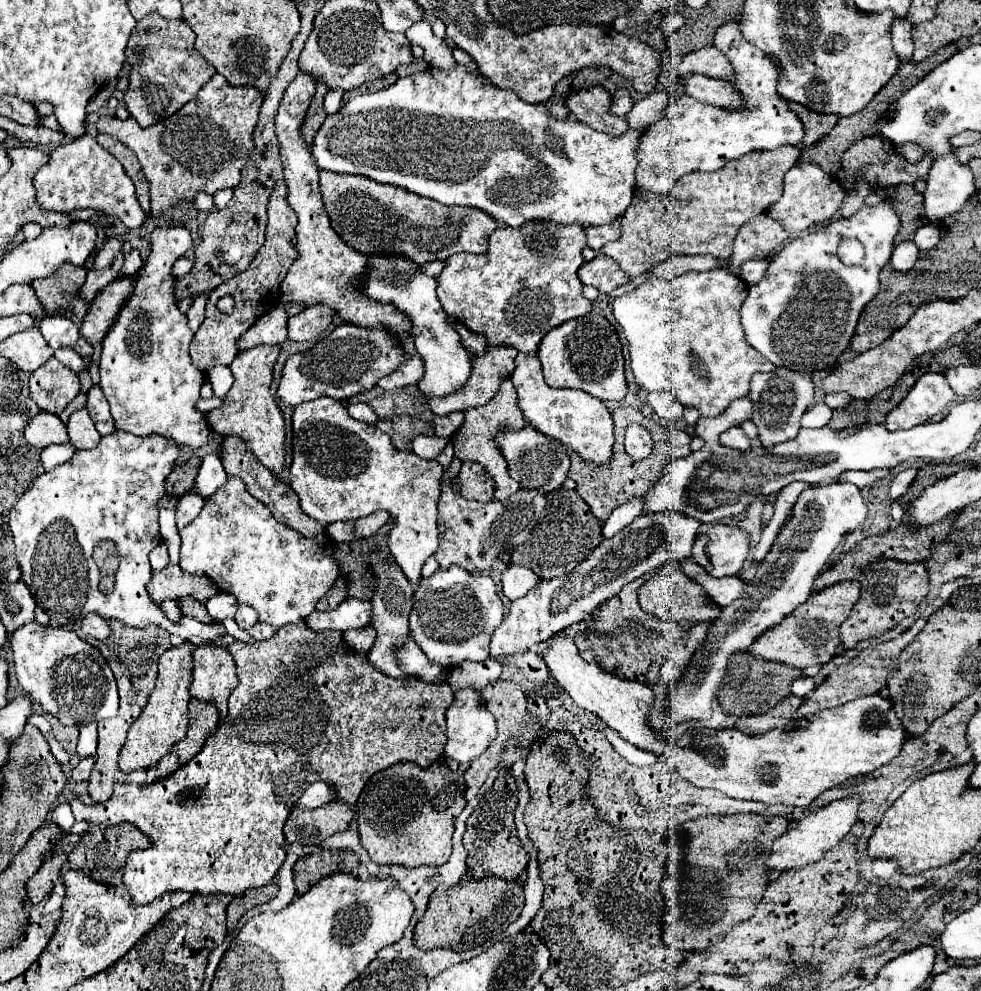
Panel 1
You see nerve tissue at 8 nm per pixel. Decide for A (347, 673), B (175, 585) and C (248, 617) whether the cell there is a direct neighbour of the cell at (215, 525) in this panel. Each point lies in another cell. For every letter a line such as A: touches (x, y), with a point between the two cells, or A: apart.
A: touches (291, 622)
B: touches (200, 575)
C: touches (251, 609)

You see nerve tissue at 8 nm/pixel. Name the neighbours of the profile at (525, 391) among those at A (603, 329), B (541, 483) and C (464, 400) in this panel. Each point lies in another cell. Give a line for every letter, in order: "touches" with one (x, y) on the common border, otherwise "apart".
A: touches (565, 387)
B: touches (548, 437)
C: touches (514, 367)

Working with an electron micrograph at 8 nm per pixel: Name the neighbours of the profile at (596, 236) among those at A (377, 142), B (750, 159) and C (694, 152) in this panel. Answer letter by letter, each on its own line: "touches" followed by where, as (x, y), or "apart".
A: touches (602, 224)
B: touches (613, 240)
C: apart

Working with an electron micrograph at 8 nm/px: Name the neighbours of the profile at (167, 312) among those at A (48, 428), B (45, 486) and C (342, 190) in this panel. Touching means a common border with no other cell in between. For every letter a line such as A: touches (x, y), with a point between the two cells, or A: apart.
A: apart
B: touches (150, 435)
C: apart

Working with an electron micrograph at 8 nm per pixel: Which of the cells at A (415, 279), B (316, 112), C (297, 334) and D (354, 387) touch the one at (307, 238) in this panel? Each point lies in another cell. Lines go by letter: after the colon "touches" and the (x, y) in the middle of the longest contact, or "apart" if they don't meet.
A: touches (384, 301)
B: touches (304, 115)
C: touches (287, 327)
D: touches (374, 330)

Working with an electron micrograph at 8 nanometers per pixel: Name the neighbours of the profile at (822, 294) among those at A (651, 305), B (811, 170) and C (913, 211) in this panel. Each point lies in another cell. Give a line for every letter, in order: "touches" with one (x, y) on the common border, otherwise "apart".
A: touches (745, 336)
B: touches (815, 227)
C: touches (895, 213)

